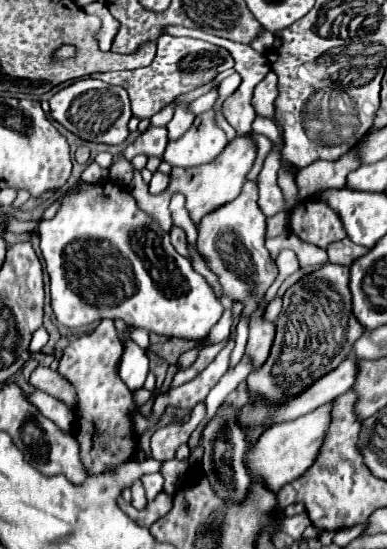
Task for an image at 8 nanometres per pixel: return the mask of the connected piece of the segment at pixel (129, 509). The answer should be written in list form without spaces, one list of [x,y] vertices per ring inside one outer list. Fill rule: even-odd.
[[[159,493],[153,501],[149,501],[147,503],[147,507],[143,509],[143,511],[137,511],[131,503],[127,503],[122,496],[119,496],[117,499],[117,505],[133,519],[133,521],[137,521],[139,525],[145,525],[145,527],[149,527],[149,525],[153,525],[161,515],[165,515],[167,511],[169,511],[169,507],[171,507],[171,495],[167,495],[167,493]]]

